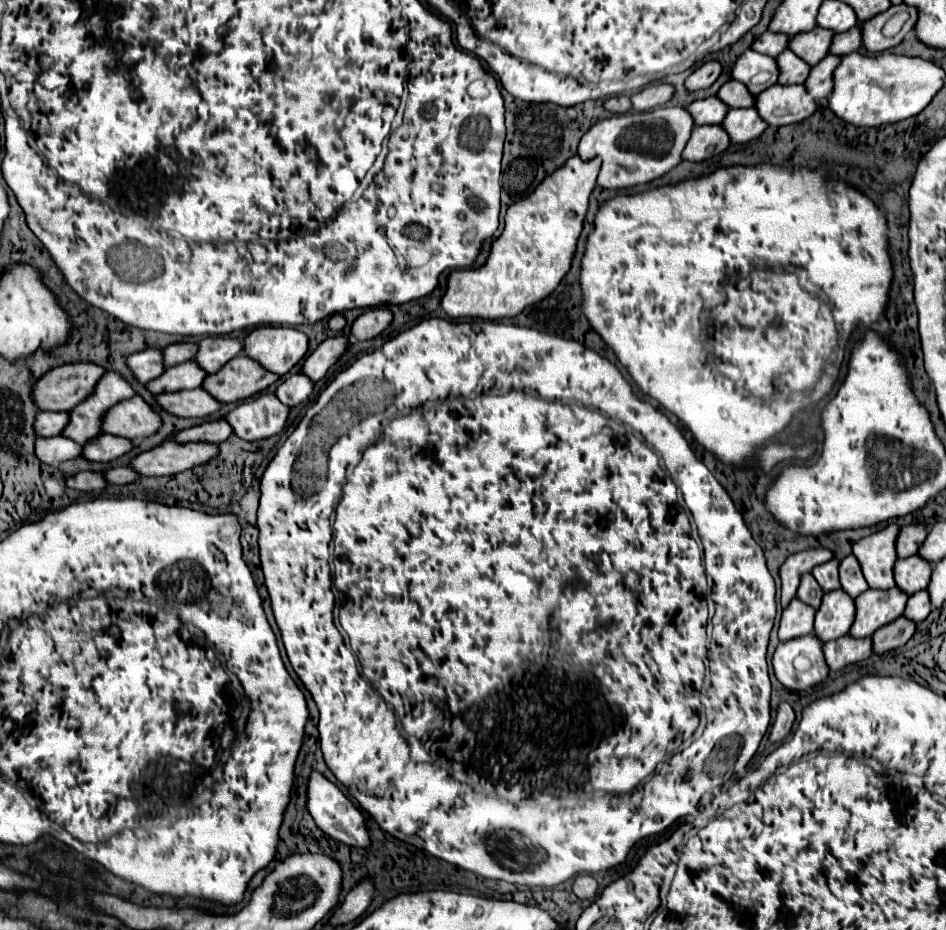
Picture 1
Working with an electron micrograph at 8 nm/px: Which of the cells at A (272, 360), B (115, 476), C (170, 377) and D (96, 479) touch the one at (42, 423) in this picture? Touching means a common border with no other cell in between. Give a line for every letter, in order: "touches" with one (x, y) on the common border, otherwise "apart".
A: apart
B: apart
C: apart
D: apart

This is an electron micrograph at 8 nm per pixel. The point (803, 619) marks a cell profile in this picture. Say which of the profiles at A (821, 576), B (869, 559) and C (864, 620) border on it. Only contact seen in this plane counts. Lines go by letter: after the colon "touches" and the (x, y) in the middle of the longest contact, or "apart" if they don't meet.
A: apart
B: apart
C: apart

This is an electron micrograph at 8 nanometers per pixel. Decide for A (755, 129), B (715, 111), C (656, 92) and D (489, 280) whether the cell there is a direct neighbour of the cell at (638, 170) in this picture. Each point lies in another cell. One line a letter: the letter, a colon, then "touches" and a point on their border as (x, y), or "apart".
A: apart
B: touches (690, 115)
C: touches (647, 110)
D: touches (591, 159)

